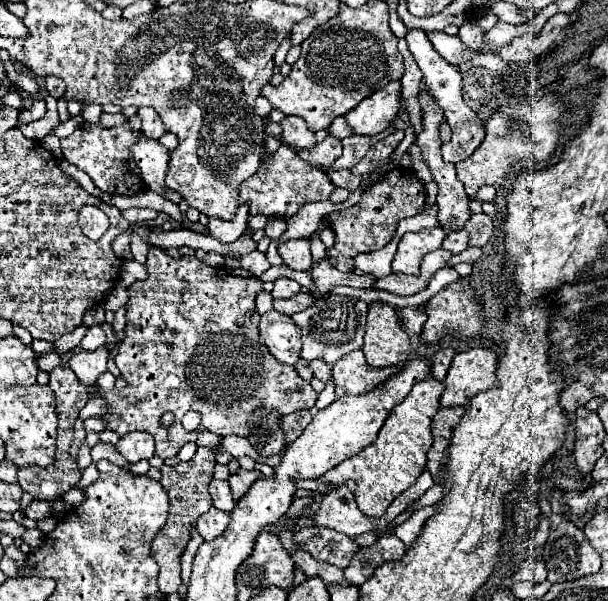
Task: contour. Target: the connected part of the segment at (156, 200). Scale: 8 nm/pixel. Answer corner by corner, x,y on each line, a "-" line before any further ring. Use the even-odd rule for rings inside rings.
149,188
141,190
135,198
133,198
133,196
125,196
125,198
123,198
123,196
109,193
103,193
97,196
97,198
105,200
107,204
117,206
119,210
127,210
127,208
153,208
153,210
157,210
157,212
169,214
169,216
171,216
173,220
177,220
177,222
190,223
190,221
187,220
187,216
183,216
183,214
179,212
179,208
177,208
175,202
163,198
161,194
157,194
157,192
149,190

